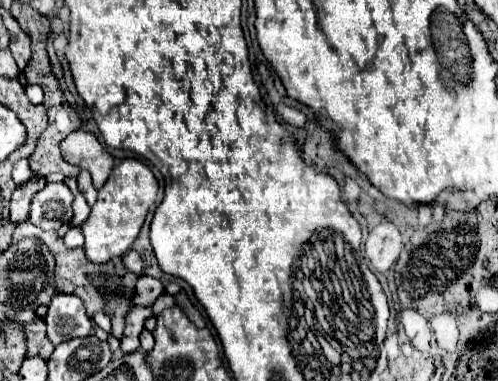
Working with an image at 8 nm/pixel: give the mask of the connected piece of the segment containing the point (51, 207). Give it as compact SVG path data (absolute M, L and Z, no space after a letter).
M46 183L32 199L30 223L44 231L56 231L66 219L72 217L74 195L64 183Z

